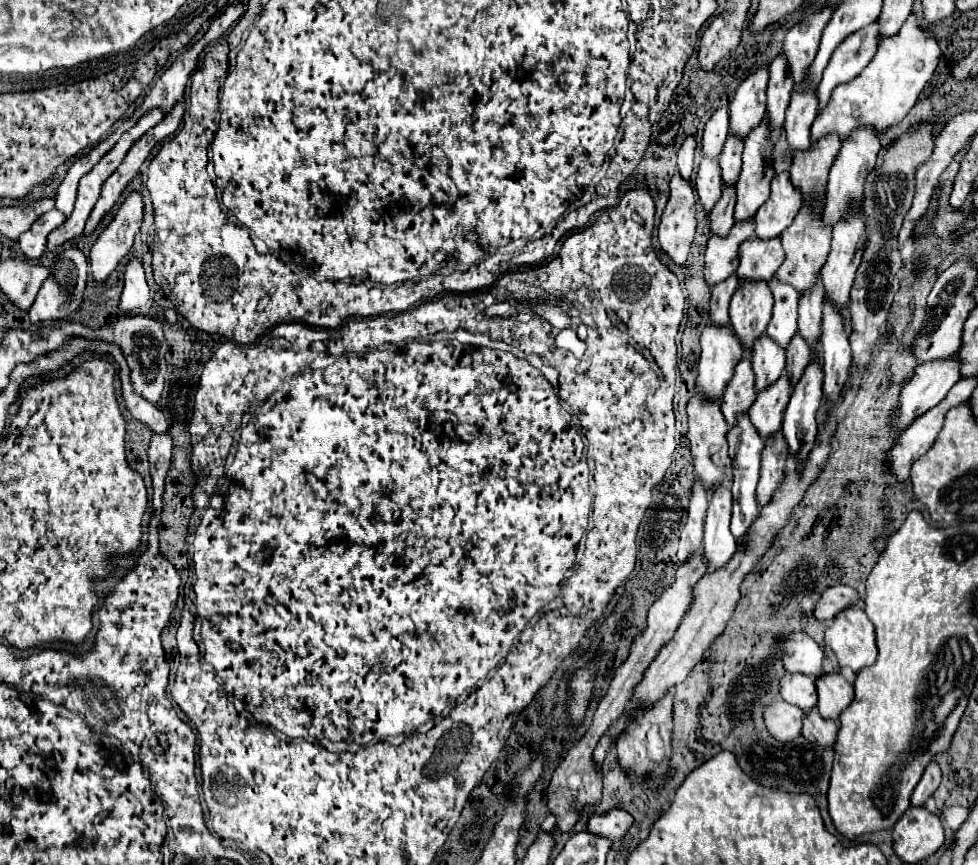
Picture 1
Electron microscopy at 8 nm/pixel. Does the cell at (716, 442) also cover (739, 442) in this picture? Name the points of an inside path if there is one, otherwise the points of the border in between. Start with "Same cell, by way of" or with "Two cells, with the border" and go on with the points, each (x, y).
Two cells, with the border (729, 427), (729, 431), (726, 433), (726, 439), (728, 440), (729, 445), (729, 456), (731, 459), (731, 464), (729, 467), (732, 478), (729, 480)

